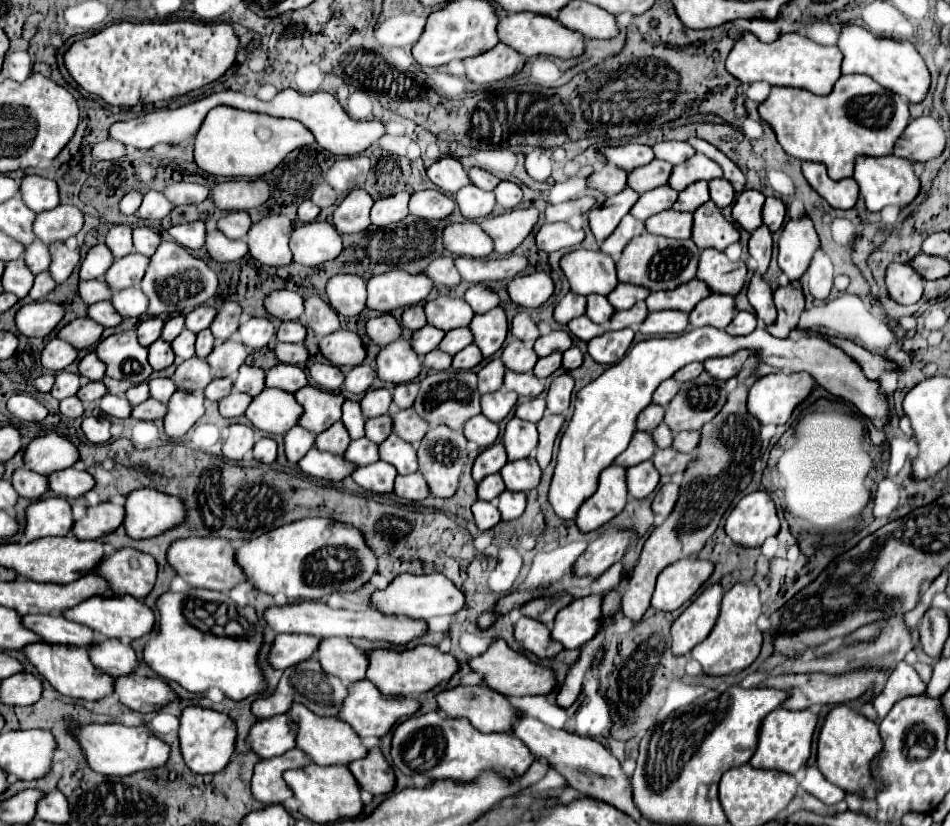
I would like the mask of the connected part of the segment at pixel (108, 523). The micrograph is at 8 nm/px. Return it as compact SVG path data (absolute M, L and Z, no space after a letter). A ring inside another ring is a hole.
M100 503L96 507L88 507L88 515L74 523L72 535L78 539L100 539L116 531L122 525L124 515L124 507L114 503Z

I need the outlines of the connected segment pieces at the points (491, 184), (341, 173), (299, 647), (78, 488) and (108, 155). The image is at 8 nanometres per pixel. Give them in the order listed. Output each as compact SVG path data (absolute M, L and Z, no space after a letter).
M478 167L470 169L468 175L470 175L470 181L472 181L476 187L484 189L484 191L494 191L494 187L500 183L500 179L498 179L496 175L492 175L492 173L484 171L484 169L478 169Z
M366 155L346 157L346 159L338 159L332 165L326 179L336 189L338 195L346 195L352 189L358 189L364 185L368 171L370 171L370 159Z
M278 635L270 649L270 665L274 669L288 669L310 659L320 645L320 637L314 635Z
M74 467L48 475L48 481L50 481L50 489L58 497L72 497L72 499L86 495L96 485L94 477L88 471L78 471Z
M106 139L102 143L98 143L94 149L92 149L92 157L96 159L106 159L106 161L112 161L112 159L120 159L126 155L126 147L118 141L112 141L112 139Z

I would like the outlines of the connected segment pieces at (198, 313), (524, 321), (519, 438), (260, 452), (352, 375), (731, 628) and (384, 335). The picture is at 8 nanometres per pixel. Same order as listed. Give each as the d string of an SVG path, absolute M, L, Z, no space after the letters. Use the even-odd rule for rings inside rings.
M206 305L196 307L192 313L186 315L186 329L190 329L192 333L200 333L212 325L214 317L216 317L214 307L206 307Z
M520 311L520 313L512 319L512 333L514 333L520 341L524 341L524 343L528 343L528 345L532 345L532 343L540 337L536 323L530 319L530 315L528 315L526 311Z
M512 417L504 431L504 447L508 453L508 461L530 457L530 453L538 445L538 431L534 423L522 421L518 417Z
M264 437L254 445L254 459L258 459L260 463L270 465L276 461L276 455L278 455L278 445L270 437Z
M356 365L352 369L346 371L346 379L344 379L344 387L350 393L366 393L374 381L374 369L370 365Z
M736 583L722 599L720 617L712 633L692 649L692 657L702 665L708 675L728 675L746 669L758 655L762 647L762 631L756 621L762 615L762 603L758 597L758 587L754 583Z
M384 313L366 323L366 333L374 343L384 347L402 335L402 327L390 313Z

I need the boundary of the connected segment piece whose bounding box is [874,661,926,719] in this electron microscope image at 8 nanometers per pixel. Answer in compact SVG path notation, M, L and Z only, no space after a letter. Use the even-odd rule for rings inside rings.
M900 661L896 669L890 673L890 679L882 693L874 699L874 709L878 711L878 719L884 719L886 713L892 709L896 699L906 695L920 695L926 691L926 683L920 679L920 675L914 671L912 665L906 661Z

